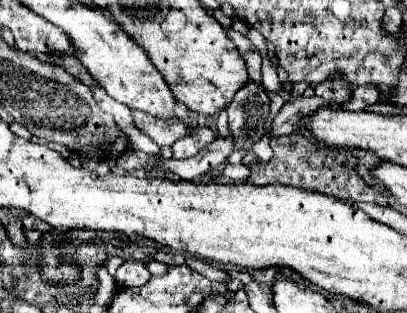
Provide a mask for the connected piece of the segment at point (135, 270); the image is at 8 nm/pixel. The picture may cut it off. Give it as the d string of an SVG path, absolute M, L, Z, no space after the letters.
M124 261L118 267L118 285L120 287L138 287L150 279L150 273L142 261Z

